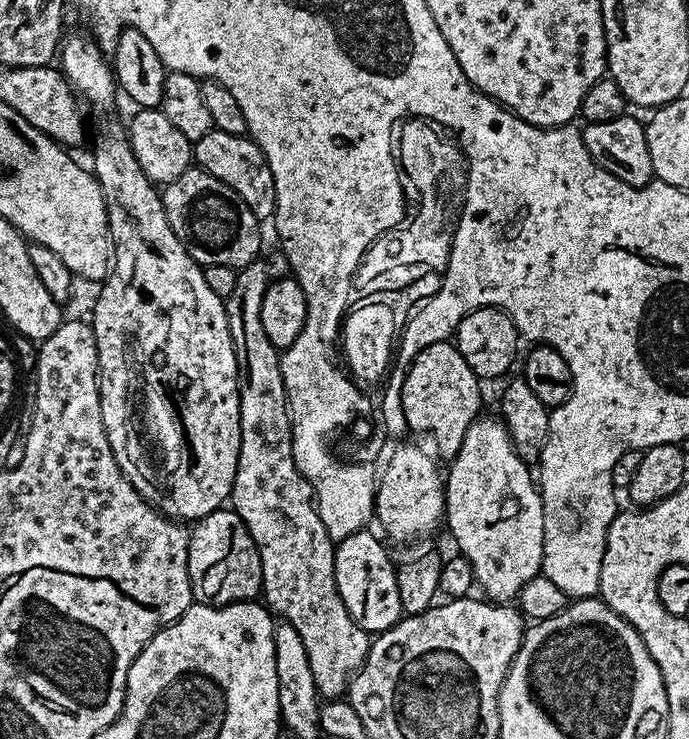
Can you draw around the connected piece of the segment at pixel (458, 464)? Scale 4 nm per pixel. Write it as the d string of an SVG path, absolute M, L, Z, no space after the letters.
M481 415L466 430L466 438L462 438L462 446L456 456L451 457L449 468L446 468L446 487L444 489L444 506L446 509L446 528L452 531L452 536L456 539L459 555L465 556L472 567L473 581L481 588L483 595L492 602L512 602L517 599L526 586L535 576L541 575L542 554L544 553L544 499L540 496L540 490L537 481L534 479L534 472L529 465L525 464L524 459L516 453L516 448L512 445L512 440L508 437L508 430L504 426L503 420L495 415Z

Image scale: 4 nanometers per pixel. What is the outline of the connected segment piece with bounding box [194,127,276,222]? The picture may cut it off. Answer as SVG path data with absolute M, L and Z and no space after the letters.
M212 128L194 144L194 164L203 172L214 174L218 182L226 182L246 206L261 222L271 221L276 214L276 195L274 194L274 174L262 154L262 150L247 135L226 134L226 130Z

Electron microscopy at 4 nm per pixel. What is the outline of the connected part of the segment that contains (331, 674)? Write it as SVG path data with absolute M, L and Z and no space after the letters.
M263 259L239 269L234 290L226 298L228 329L236 351L236 375L240 377L240 449L238 466L232 483L230 507L238 513L250 530L250 538L258 545L262 562L262 600L277 617L298 630L302 646L306 646L306 658L310 658L310 671L314 673L314 686L321 697L340 698L348 691L348 681L368 657L369 633L364 632L350 618L334 578L334 541L326 534L326 526L320 517L320 509L314 499L308 479L298 470L292 457L292 419L288 413L288 395L282 382L280 352L266 338L262 326L262 294L270 283L268 268Z

